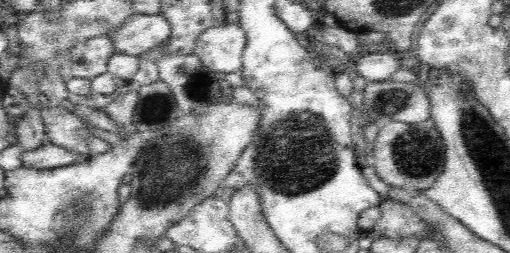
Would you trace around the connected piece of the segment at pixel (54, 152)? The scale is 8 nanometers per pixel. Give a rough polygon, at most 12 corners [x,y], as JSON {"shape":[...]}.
{"shape":[[54,144],[24,150],[22,163],[54,169],[80,161],[75,151]]}

